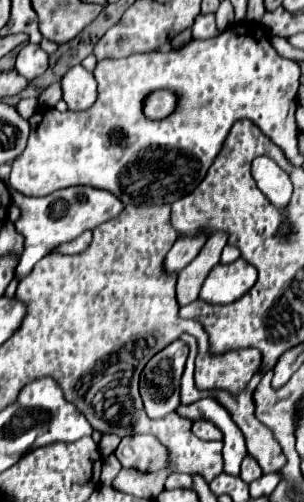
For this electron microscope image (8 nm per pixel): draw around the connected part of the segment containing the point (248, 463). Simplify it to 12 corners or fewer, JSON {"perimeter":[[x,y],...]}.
{"perimeter":[[251,455],[243,459],[241,479],[259,479],[263,471]]}

